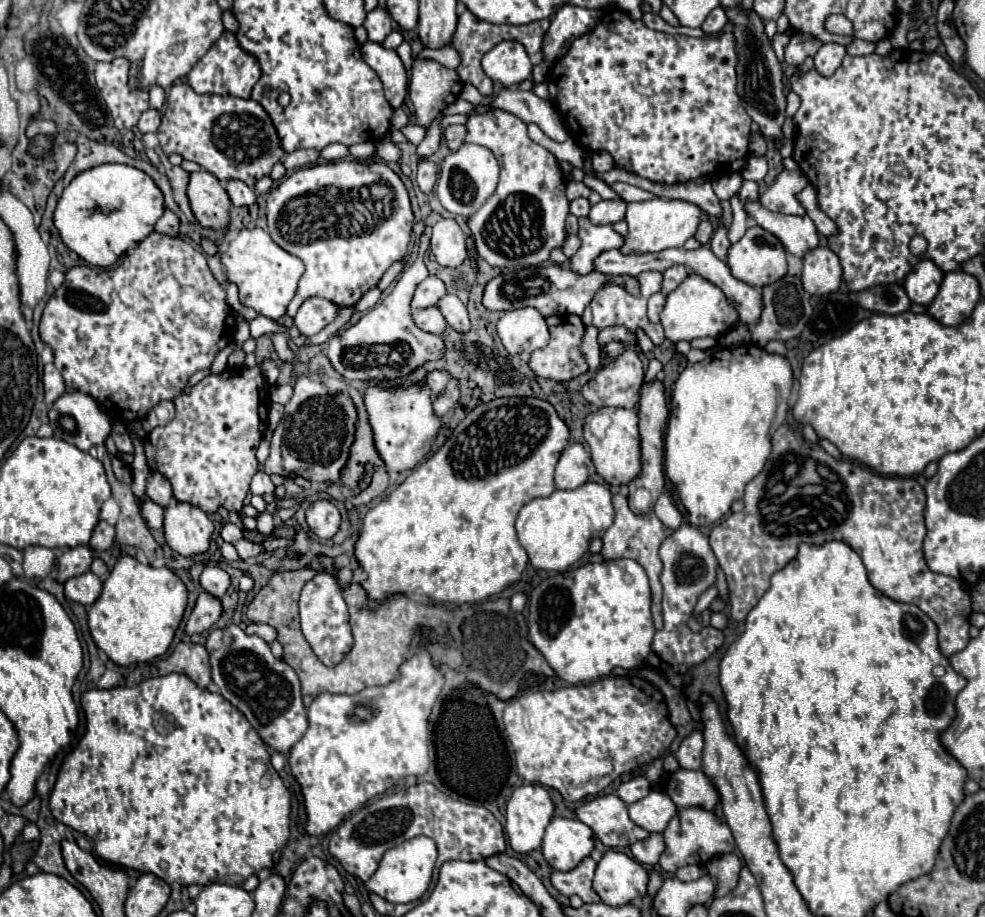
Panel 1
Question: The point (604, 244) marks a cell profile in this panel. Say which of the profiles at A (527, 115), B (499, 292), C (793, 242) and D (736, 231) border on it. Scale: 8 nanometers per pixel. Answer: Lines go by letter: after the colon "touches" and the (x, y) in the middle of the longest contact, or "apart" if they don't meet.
A: apart
B: touches (577, 272)
C: apart
D: apart

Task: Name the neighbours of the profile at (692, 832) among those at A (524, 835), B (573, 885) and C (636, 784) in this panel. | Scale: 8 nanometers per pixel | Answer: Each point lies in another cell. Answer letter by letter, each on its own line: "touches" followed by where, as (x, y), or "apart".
A: apart
B: apart
C: apart

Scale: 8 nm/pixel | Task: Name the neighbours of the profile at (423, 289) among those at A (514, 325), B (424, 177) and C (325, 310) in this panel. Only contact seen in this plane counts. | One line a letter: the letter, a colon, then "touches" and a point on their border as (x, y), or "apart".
A: apart
B: apart
C: apart

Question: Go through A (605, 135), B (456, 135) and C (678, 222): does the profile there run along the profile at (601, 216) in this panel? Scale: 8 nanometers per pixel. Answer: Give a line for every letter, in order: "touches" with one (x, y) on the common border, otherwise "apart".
A: apart
B: apart
C: touches (625, 211)

